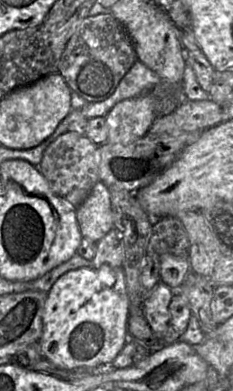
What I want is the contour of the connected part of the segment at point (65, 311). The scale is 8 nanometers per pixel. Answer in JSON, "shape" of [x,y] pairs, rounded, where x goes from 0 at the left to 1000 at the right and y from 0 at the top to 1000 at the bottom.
{"shape":[[[442,675],[429,685],[361,683],[266,703],[202,749],[185,798],[185,841],[167,880],[189,916],[249,941],[318,944],[472,931],[554,870],[545,816],[554,762],[524,683]]]}

